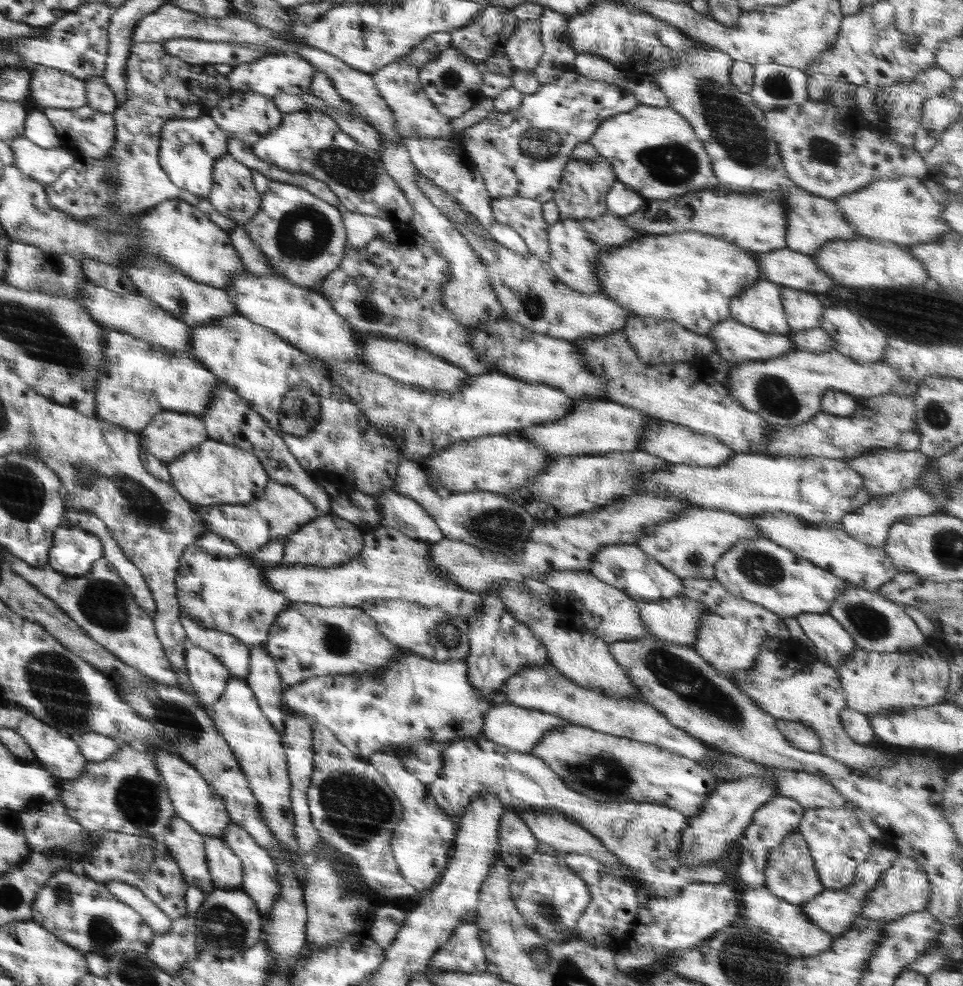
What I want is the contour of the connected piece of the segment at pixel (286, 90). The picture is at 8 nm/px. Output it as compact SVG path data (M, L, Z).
M280 52L258 58L248 64L238 64L232 68L226 79L235 91L255 92L267 97L278 94L298 95L311 92L310 82L312 82L312 76L316 70L317 68L314 68L309 60L304 60L296 53Z

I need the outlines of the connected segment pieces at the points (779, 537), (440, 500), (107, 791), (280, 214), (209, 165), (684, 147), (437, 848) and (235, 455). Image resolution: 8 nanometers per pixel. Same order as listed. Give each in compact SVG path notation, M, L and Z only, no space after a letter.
M778 511L776 514L761 514L752 516L764 538L770 539L784 548L793 550L804 559L825 568L834 576L842 577L852 584L876 591L878 587L888 583L898 572L892 559L886 554L883 547L873 547L864 544L848 535L839 526L818 526L803 521L798 516Z
M408 456L402 457L397 465L397 477L392 489L420 503L427 514L438 524L446 539L466 541L474 547L486 549L500 555L514 557L526 546L531 532L538 522L516 501L510 501L502 494L488 491L452 493L448 496L436 494L424 480L420 463Z
M123 745L108 760L86 761L85 766L82 775L75 780L59 781L60 795L57 796L82 828L101 834L118 831L159 838L170 817L176 815L162 776L153 764L151 750L138 751Z
M275 180L268 183L268 190L261 195L260 202L259 211L243 227L262 252L269 256L271 268L275 269L277 277L282 277L296 286L313 288L316 281L322 281L338 268L347 254L347 237L341 210L314 196L305 188Z
M209 114L198 118L172 118L162 126L158 160L162 170L176 186L205 198L212 190L214 164L227 154L227 146L227 136Z
M640 103L630 112L616 114L601 122L588 142L594 145L600 156L612 163L618 181L632 187L647 200L666 200L702 189L719 188L718 179L712 168L712 160L706 153L704 145L696 137L692 125L673 108Z
M380 752L367 759L381 772L393 795L400 799L403 817L393 829L391 848L393 855L399 859L404 880L416 891L424 893L428 888L435 886L448 865L448 852L455 844L457 821L436 804L427 790L427 785L410 775L397 756Z
M208 439L167 464L173 487L190 504L214 506L250 503L262 495L269 478L252 452Z

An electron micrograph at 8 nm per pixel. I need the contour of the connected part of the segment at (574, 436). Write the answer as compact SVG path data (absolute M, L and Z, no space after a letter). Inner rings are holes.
M596 400L592 403L580 403L570 414L554 422L534 424L534 426L516 431L524 433L526 439L530 439L536 447L548 451L550 455L602 455L614 451L636 451L642 434L646 432L646 426L652 420L656 424L662 421L638 409L614 401Z

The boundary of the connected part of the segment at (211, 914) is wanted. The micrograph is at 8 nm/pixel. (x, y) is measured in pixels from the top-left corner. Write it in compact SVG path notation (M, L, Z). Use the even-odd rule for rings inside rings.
M216 889L206 895L204 902L196 912L196 944L205 952L208 952L211 959L229 959L234 955L240 954L246 949L254 946L257 942L263 940L264 930L260 911L256 907L254 900L240 889Z

